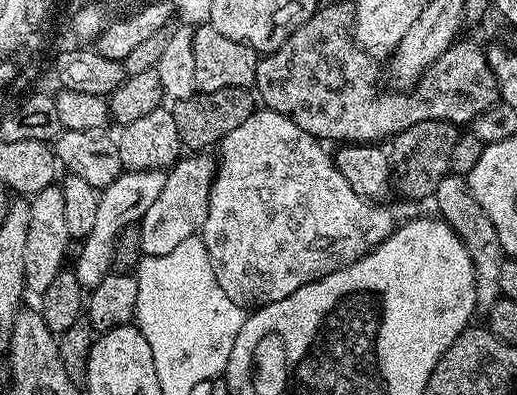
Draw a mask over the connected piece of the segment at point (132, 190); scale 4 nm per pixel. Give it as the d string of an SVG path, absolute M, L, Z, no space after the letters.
M127 169L123 171L112 183L108 183L106 189L101 190L98 195L98 206L96 207L96 220L92 231L81 242L82 250L78 258L72 264L76 279L80 279L83 290L89 291L97 287L100 279L104 279L114 268L114 248L118 237L130 225L138 225L142 217L156 203L160 191L164 191L166 173L160 169L149 169L148 171L136 171Z

